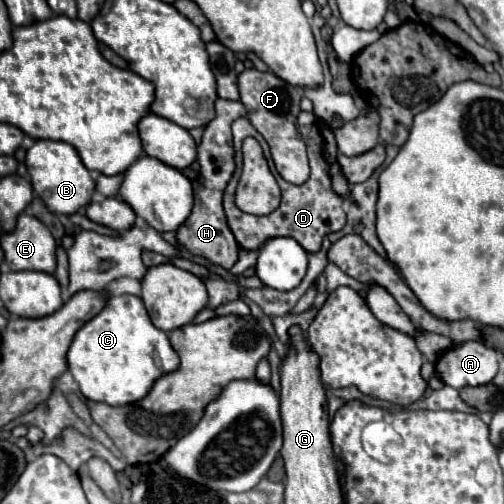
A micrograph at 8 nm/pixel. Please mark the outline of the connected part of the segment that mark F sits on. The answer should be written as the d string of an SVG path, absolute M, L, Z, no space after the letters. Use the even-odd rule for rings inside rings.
M255 68L243 70L239 74L239 92L241 102L247 108L247 118L251 124L263 134L271 148L271 158L275 162L277 172L291 184L303 184L309 178L309 164L305 142L297 130L297 116L299 116L299 102L301 102L301 88L283 82L273 72L259 72Z

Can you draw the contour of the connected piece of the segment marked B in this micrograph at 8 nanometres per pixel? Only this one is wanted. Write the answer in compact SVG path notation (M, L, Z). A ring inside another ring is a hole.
M35 140L33 146L27 150L25 164L27 164L35 192L51 212L75 214L79 208L91 202L95 180L91 178L91 172L83 166L77 150L71 144L53 142L53 140Z

